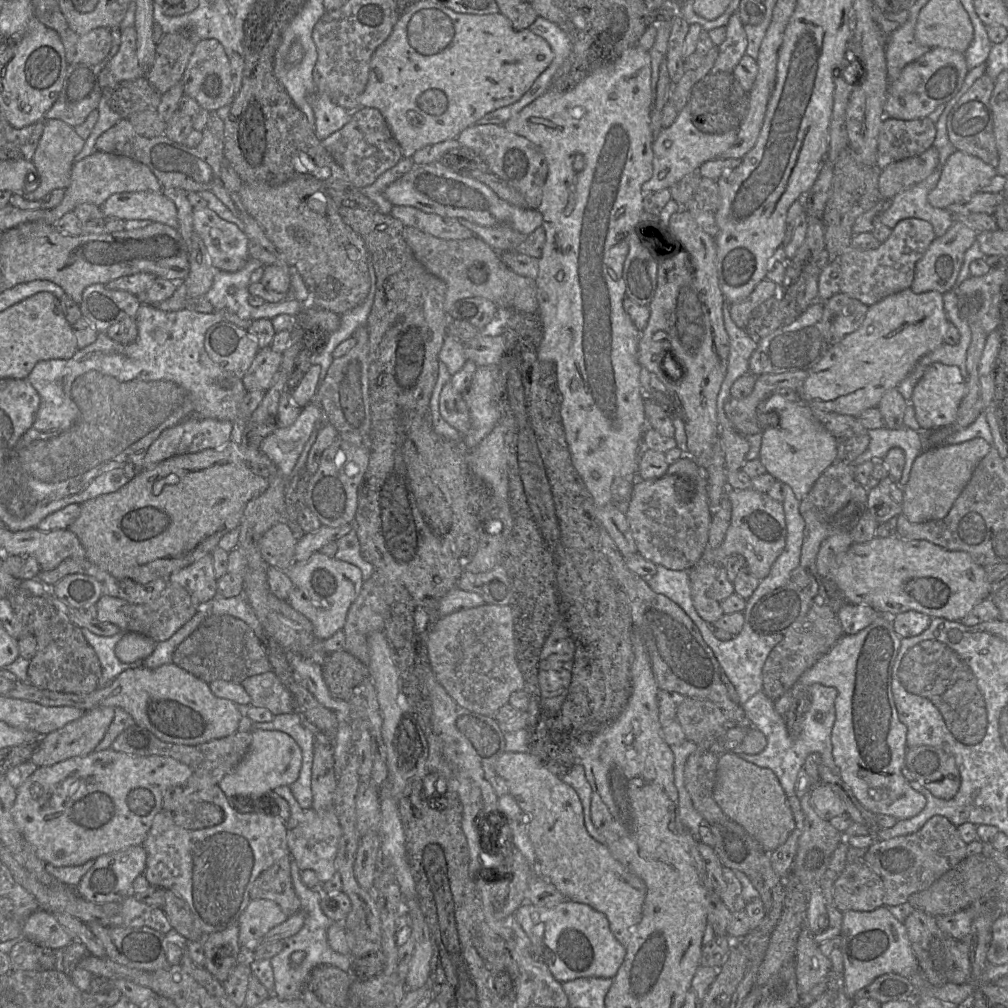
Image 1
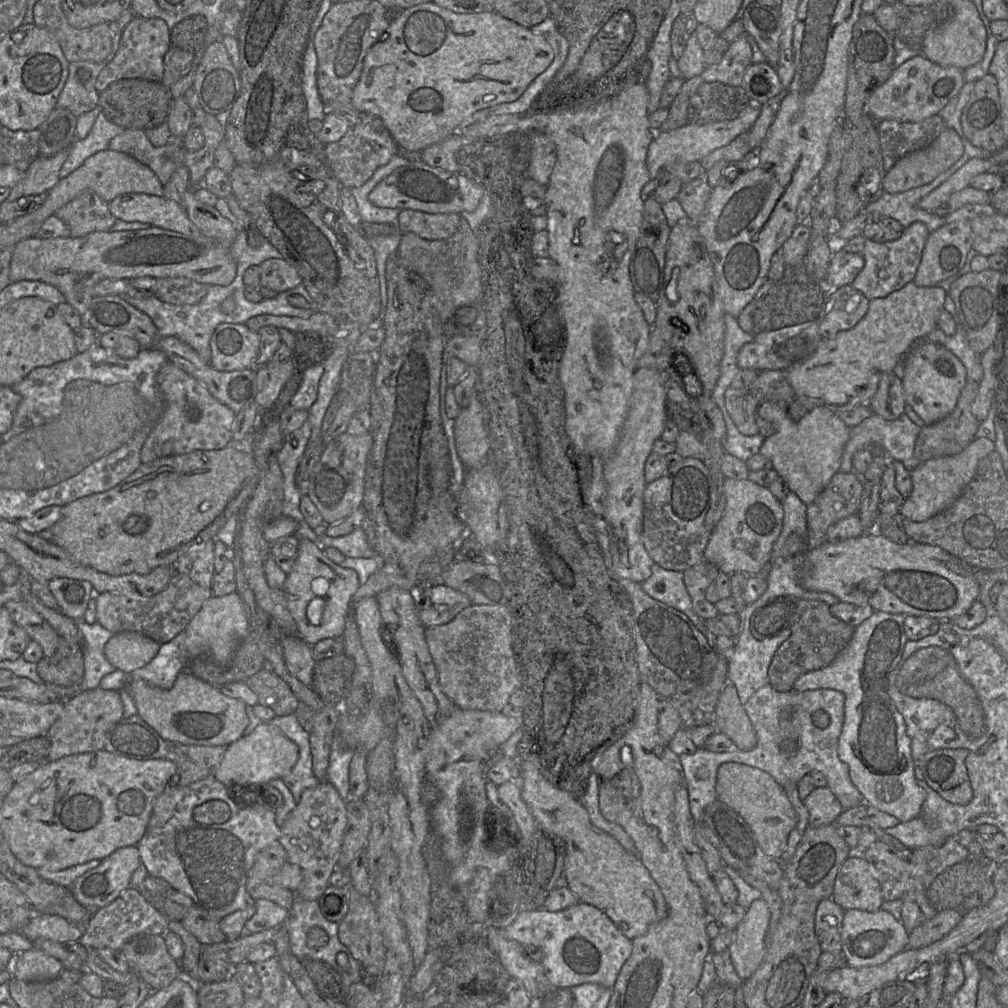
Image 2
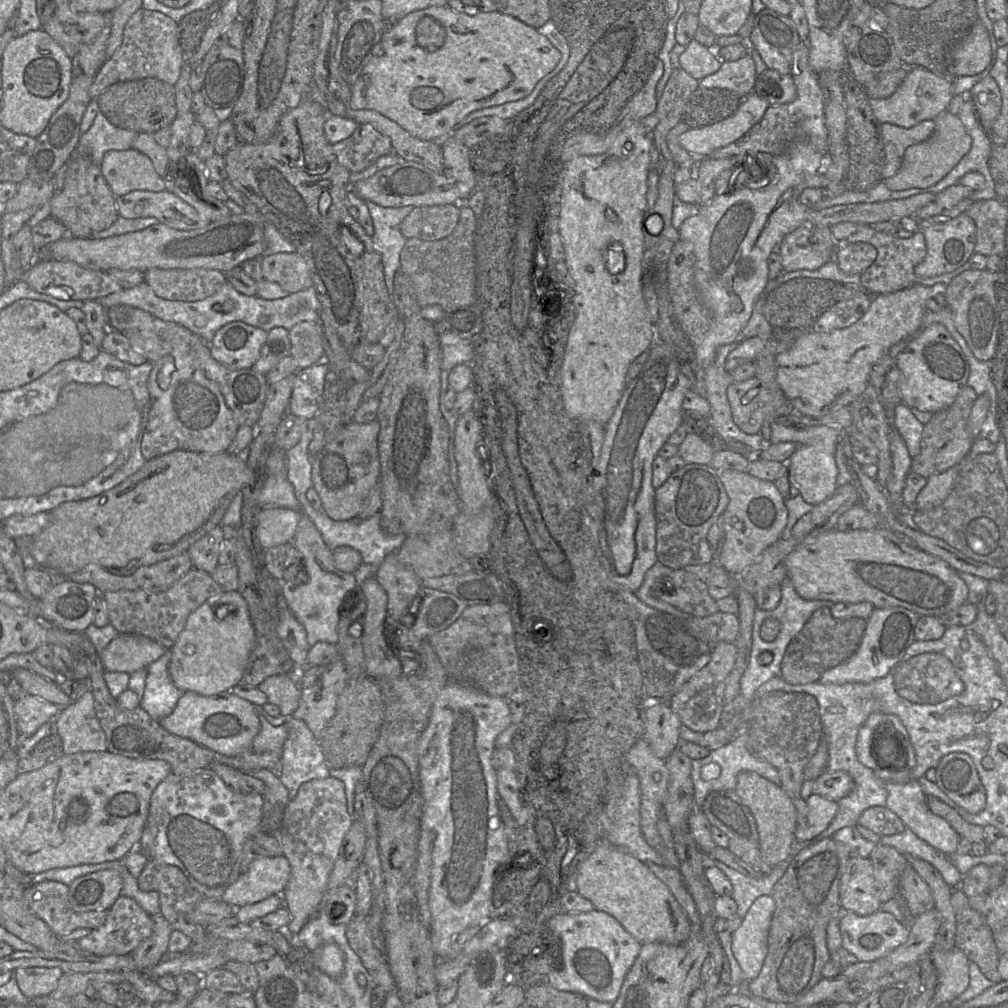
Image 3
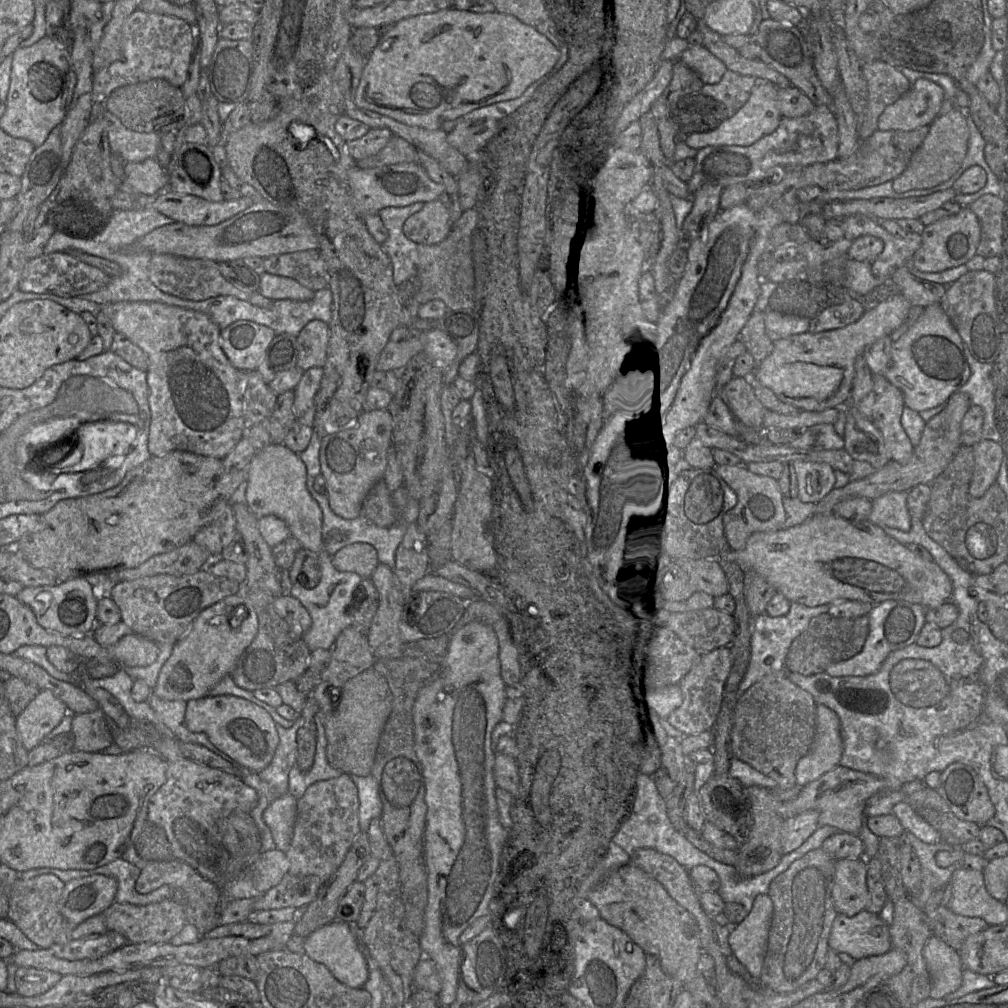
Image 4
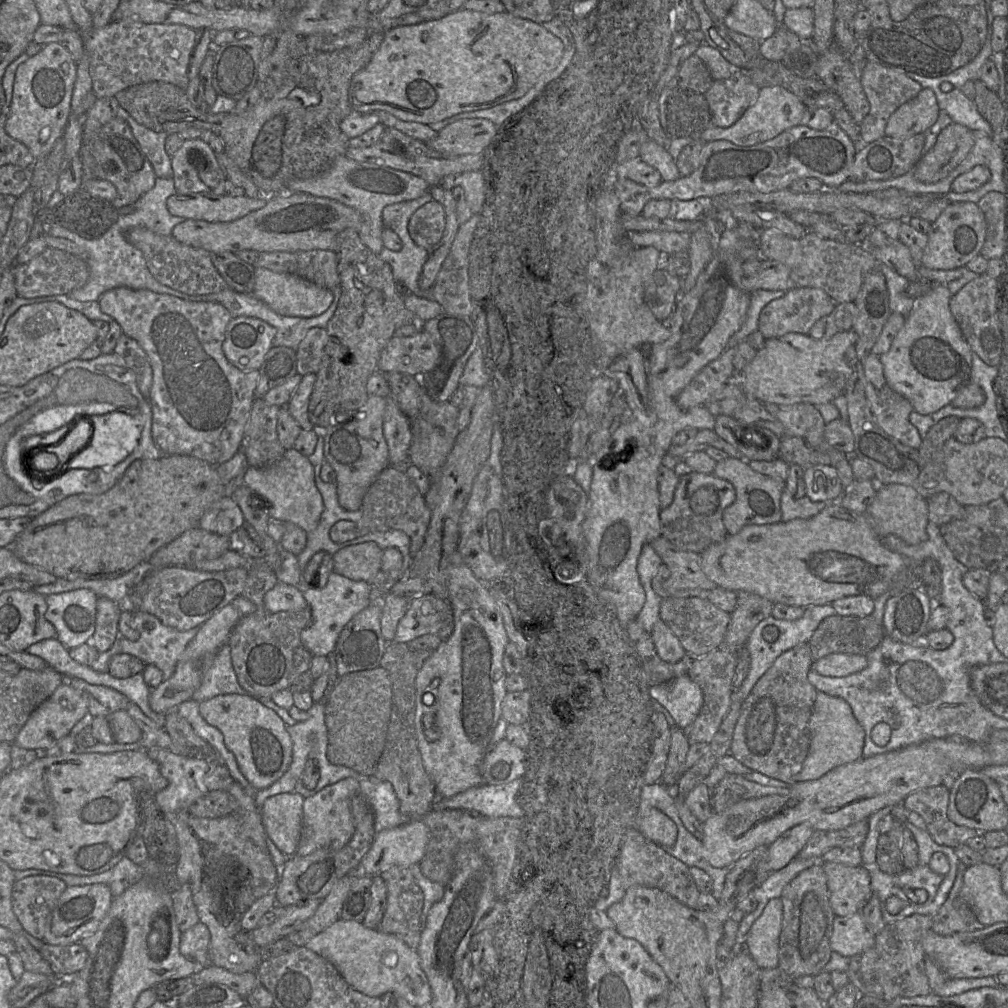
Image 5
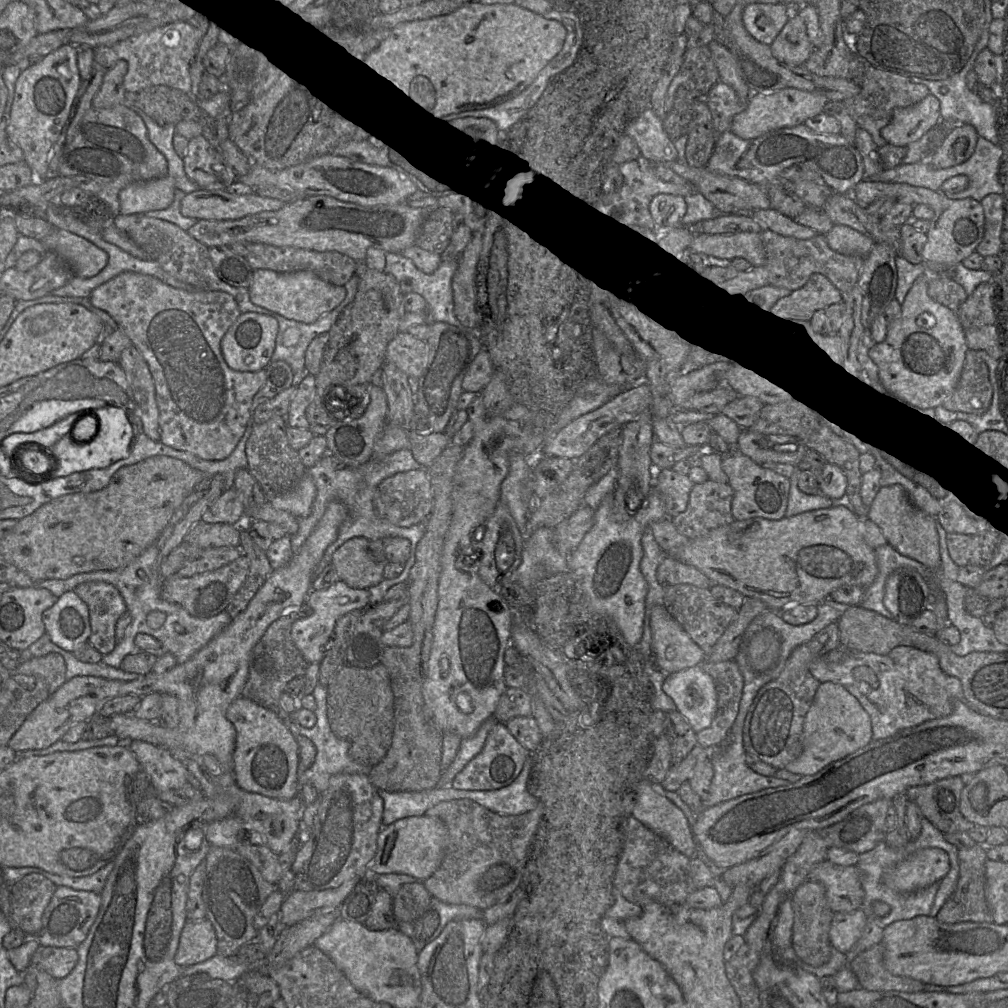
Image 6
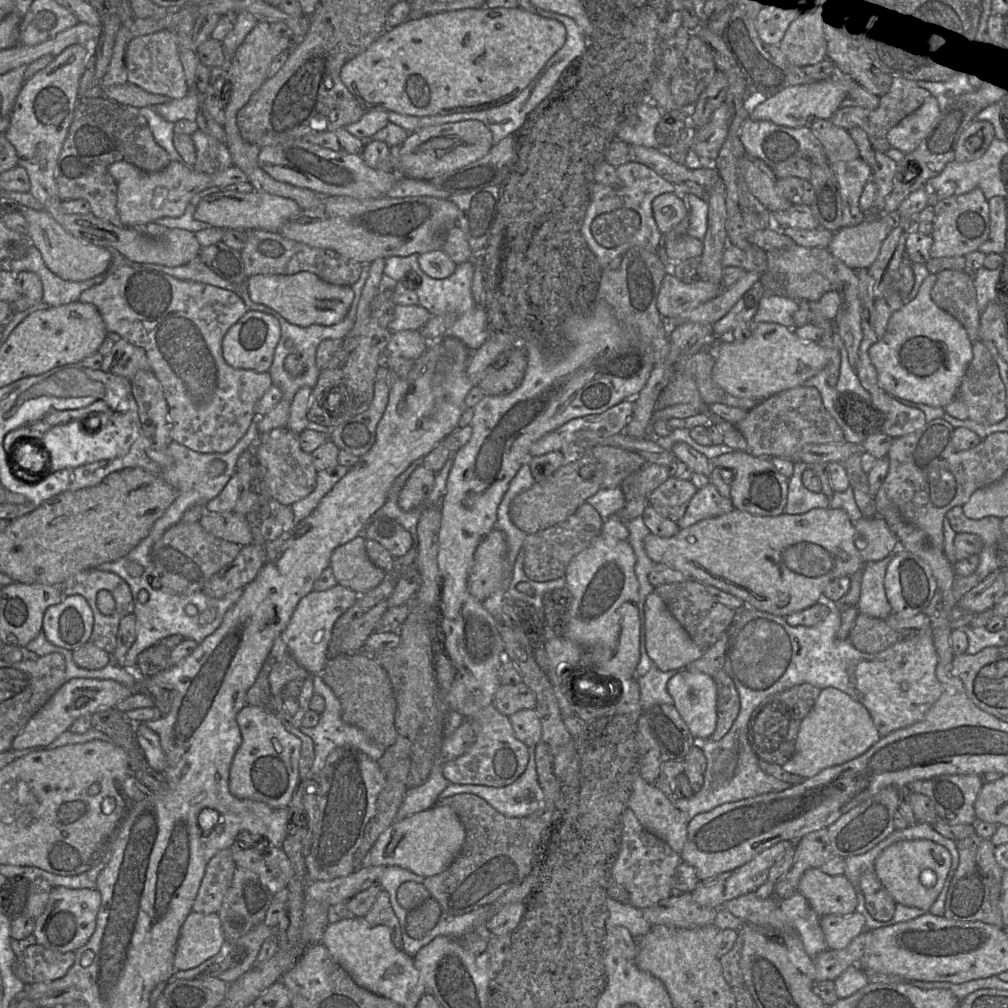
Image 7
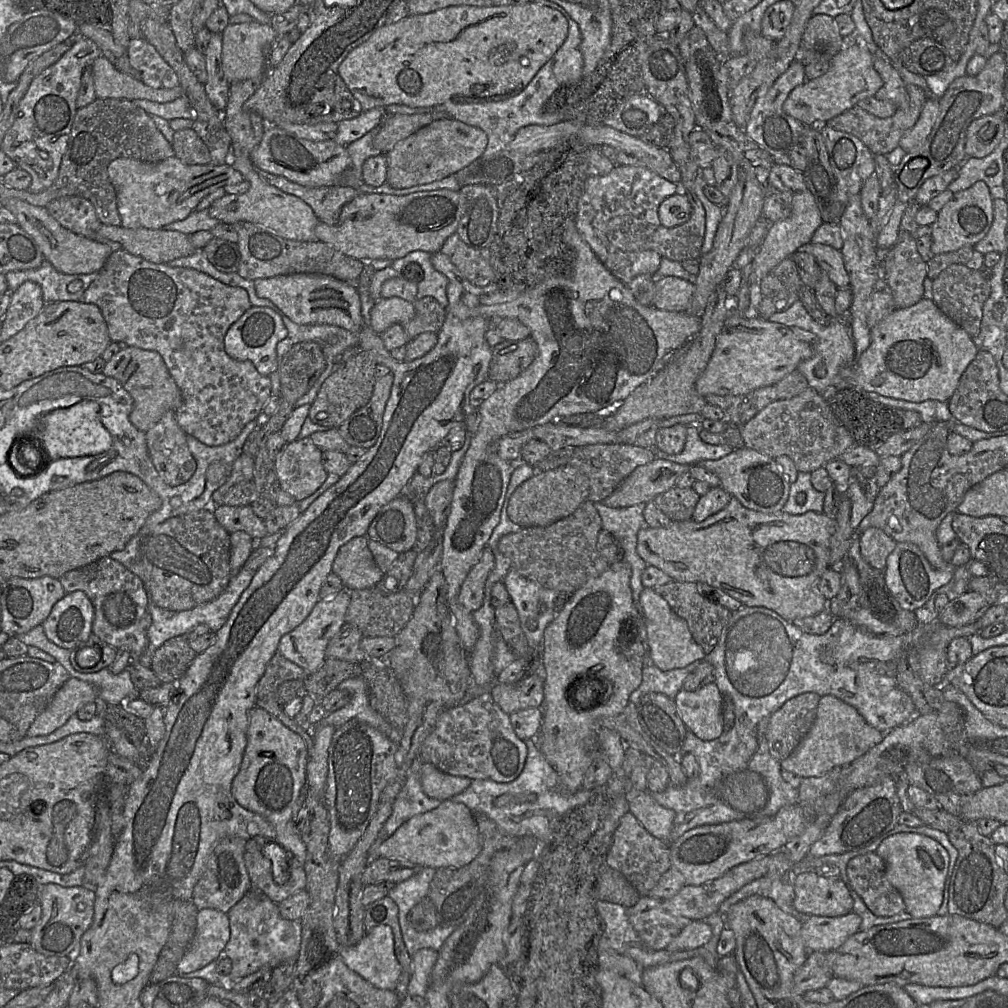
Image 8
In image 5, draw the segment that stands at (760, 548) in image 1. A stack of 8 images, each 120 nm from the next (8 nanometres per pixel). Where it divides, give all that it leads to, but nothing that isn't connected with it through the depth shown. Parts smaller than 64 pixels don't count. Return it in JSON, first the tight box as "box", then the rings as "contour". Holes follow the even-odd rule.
{"box":[713,457,785,535],"contour":[[[727,457],[717,462],[713,475],[729,481],[735,488],[736,498],[723,512],[727,535],[738,533],[744,526],[773,524],[781,521],[781,495],[785,481],[754,471],[745,459]]]}

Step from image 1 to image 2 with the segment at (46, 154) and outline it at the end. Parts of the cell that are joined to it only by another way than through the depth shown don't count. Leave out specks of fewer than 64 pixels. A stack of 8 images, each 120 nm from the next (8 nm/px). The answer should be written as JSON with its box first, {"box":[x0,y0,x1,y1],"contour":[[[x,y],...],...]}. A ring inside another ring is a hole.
{"box":[7,149,69,201],"contour":[[[65,149],[51,157],[39,155],[27,169],[25,177],[11,188],[7,201],[36,196],[52,189],[60,180],[60,169],[68,153],[69,149]]]}

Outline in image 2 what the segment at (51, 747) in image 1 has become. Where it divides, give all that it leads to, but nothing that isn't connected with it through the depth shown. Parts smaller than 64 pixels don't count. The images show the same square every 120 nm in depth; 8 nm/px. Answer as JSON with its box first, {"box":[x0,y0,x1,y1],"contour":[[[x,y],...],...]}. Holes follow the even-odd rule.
{"box":[46,686,123,761],"contour":[[[98,686],[95,689],[79,692],[64,702],[63,711],[46,733],[51,741],[47,761],[56,761],[68,755],[104,749],[108,731],[122,719],[122,715],[123,703],[119,691],[104,690]]]}

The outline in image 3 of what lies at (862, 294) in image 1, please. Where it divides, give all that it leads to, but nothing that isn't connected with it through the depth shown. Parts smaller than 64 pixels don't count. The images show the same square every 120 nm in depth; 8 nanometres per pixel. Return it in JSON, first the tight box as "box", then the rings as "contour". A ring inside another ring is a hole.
{"box":[845,224,926,295],"contour":[[[858,224],[856,231],[845,243],[865,242],[877,250],[875,261],[860,274],[860,285],[871,295],[886,294],[910,287],[916,283],[914,268],[926,255],[926,243],[919,229],[910,238],[896,238],[873,229],[871,225]]]}

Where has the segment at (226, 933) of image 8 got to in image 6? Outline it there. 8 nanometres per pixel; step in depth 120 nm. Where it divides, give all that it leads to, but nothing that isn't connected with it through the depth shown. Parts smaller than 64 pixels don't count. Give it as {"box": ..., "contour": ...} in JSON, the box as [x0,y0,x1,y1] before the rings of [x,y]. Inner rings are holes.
{"box":[175,920,217,967],"contour":[[[187,920],[175,954],[175,962],[183,967],[203,962],[217,953],[217,936],[212,923],[202,920]]]}

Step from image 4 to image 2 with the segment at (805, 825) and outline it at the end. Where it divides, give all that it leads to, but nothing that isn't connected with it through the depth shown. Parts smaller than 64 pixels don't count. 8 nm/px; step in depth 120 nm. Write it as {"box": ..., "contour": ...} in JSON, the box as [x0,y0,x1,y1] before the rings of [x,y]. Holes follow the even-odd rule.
{"box":[803,786,844,827],"contour":[[[828,786],[815,787],[803,802],[809,813],[809,826],[812,827],[834,824],[844,811]]]}

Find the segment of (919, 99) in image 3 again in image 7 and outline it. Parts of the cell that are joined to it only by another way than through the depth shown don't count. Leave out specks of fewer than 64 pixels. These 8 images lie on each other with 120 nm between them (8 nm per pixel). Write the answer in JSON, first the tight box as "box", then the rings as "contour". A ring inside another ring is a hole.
{"box":[888,95,940,153],"contour":[[[930,95],[918,109],[888,131],[890,146],[904,153],[915,150],[930,132],[940,112],[938,98]]]}

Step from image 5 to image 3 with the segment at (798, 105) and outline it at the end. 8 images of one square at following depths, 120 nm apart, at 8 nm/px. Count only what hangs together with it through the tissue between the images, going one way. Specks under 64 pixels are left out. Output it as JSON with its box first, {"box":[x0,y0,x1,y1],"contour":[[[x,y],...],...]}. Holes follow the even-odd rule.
{"box":[679,92,770,158],"contour":[[[751,92],[730,117],[713,125],[689,129],[679,136],[680,146],[697,158],[707,158],[719,148],[744,136],[764,116],[770,104]]]}

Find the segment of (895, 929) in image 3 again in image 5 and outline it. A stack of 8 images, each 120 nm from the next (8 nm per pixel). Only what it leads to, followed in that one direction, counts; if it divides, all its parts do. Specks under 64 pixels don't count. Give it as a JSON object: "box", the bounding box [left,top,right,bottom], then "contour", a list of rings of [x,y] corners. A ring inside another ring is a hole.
{"box":[830,912,876,957],"contour":[[[861,912],[851,916],[836,916],[830,937],[831,950],[846,957],[853,957],[875,944],[876,935],[867,927]]]}

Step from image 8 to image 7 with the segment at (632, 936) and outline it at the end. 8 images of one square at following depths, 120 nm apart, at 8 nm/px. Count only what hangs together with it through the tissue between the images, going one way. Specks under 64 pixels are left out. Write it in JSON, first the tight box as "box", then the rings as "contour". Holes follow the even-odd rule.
{"box":[606,897,651,940],"contour":[[[607,897],[606,903],[609,910],[606,930],[610,930],[615,926],[622,926],[628,929],[630,934],[637,940],[649,932],[651,925],[644,918],[642,910],[609,897]]]}

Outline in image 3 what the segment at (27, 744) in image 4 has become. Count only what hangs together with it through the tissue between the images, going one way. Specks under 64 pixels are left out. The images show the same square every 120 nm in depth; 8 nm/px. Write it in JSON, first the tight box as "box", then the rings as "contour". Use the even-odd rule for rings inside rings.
{"box":[15,694,61,737],"contour":[[[21,694],[15,701],[17,727],[22,737],[31,737],[45,723],[54,720],[61,707],[43,698]]]}

